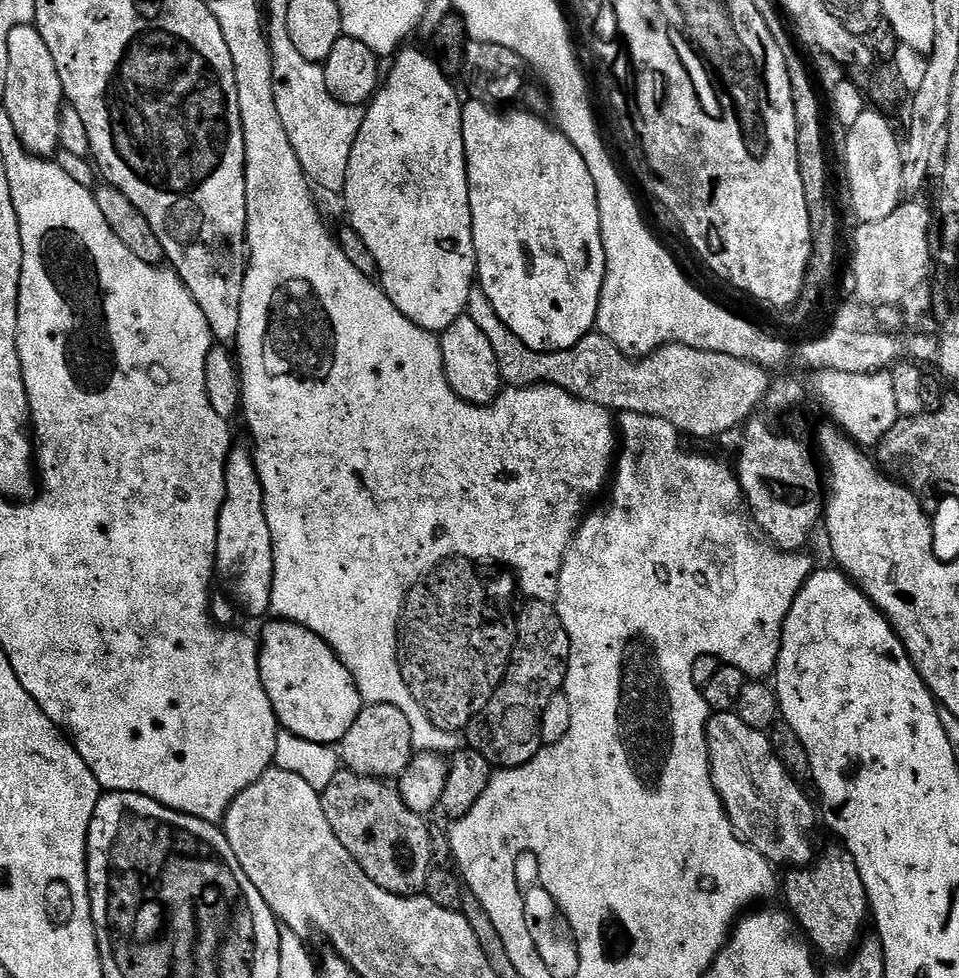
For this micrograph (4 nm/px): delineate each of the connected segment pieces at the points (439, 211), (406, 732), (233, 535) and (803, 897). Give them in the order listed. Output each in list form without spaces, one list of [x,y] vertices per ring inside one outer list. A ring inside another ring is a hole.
[[[401,47],[394,57],[392,69],[387,69],[378,91],[372,97],[364,112],[364,120],[358,130],[358,138],[354,142],[354,150],[350,150],[350,162],[342,170],[344,184],[344,204],[348,207],[347,223],[370,246],[370,254],[374,254],[374,262],[378,273],[378,283],[384,292],[398,306],[410,322],[422,326],[428,332],[445,332],[459,316],[465,315],[468,299],[472,293],[476,278],[476,251],[474,250],[474,234],[472,233],[472,215],[470,214],[470,190],[468,189],[468,167],[466,166],[466,150],[462,142],[462,99],[456,93],[451,79],[444,75],[439,63],[427,51],[419,52],[416,48]]]
[[[370,704],[361,707],[358,718],[354,718],[354,726],[350,726],[341,738],[338,751],[344,763],[341,765],[349,772],[373,778],[399,778],[408,769],[414,755],[410,722],[406,722],[406,714],[402,714],[398,706]]]
[[[239,446],[229,448],[224,467],[224,505],[218,518],[215,575],[218,584],[224,587],[221,588],[223,595],[243,615],[244,612],[248,616],[269,615],[274,582],[274,546],[264,513],[264,495],[256,469],[256,457],[249,449],[247,452]]]
[[[847,848],[837,849],[836,860],[813,863],[807,870],[789,871],[789,876],[782,880],[787,911],[794,917],[807,943],[819,955],[821,952],[826,959],[832,960],[828,962],[843,962],[852,955],[862,936],[860,927],[870,916],[868,895],[862,886],[858,866]]]

